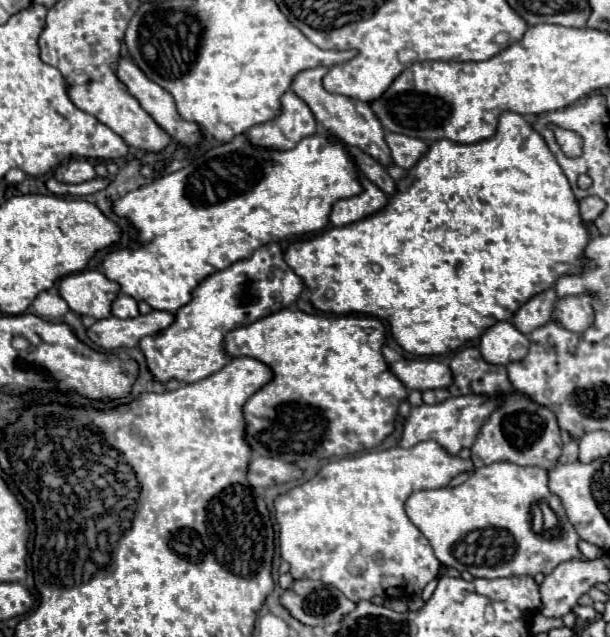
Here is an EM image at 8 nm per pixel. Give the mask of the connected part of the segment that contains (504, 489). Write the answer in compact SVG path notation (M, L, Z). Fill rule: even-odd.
M496 462L488 464L484 468L476 468L470 478L460 486L444 486L436 490L420 490L414 492L406 504L406 516L412 520L412 524L428 538L430 546L434 548L436 558L444 568L456 568L460 572L468 570L476 578L502 578L502 576L522 576L522 574L548 574L552 572L560 562L570 558L584 558L578 550L578 534L574 526L568 522L566 512L562 508L562 502L556 494L548 490L548 472L542 468L520 468L516 464L508 462ZM472 530L496 530L496 540L490 538L484 546L486 556L460 556L458 550L464 542L464 538Z

